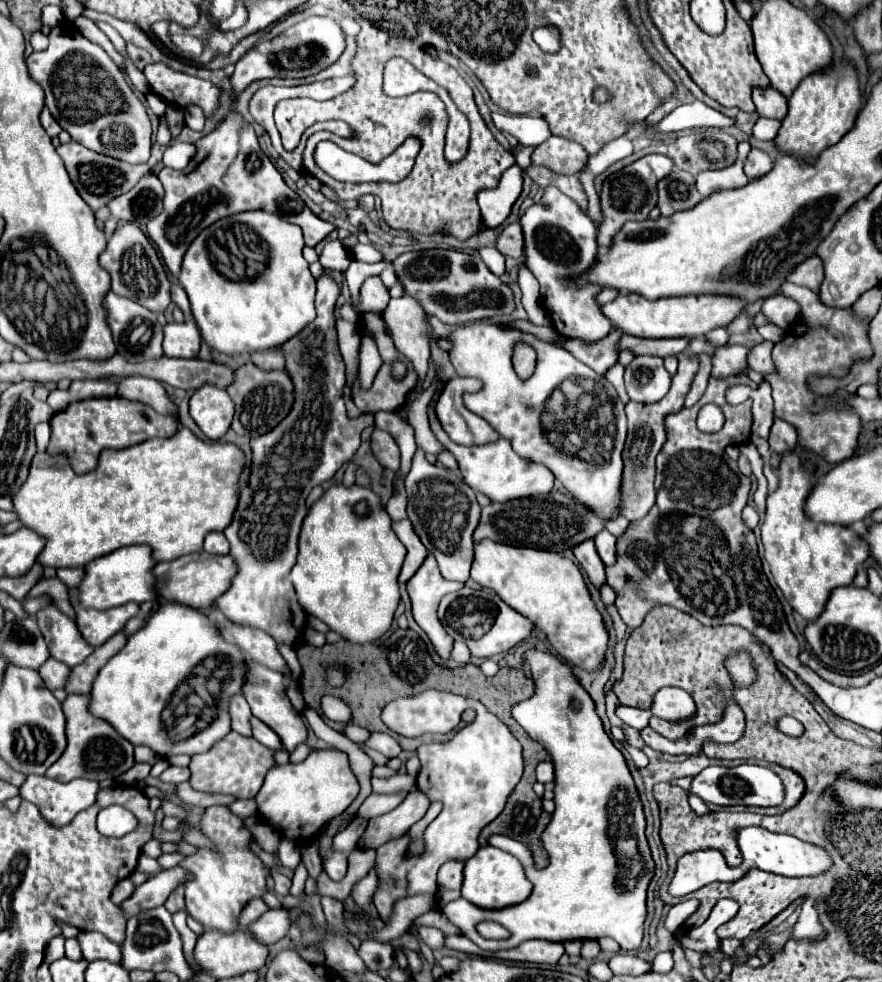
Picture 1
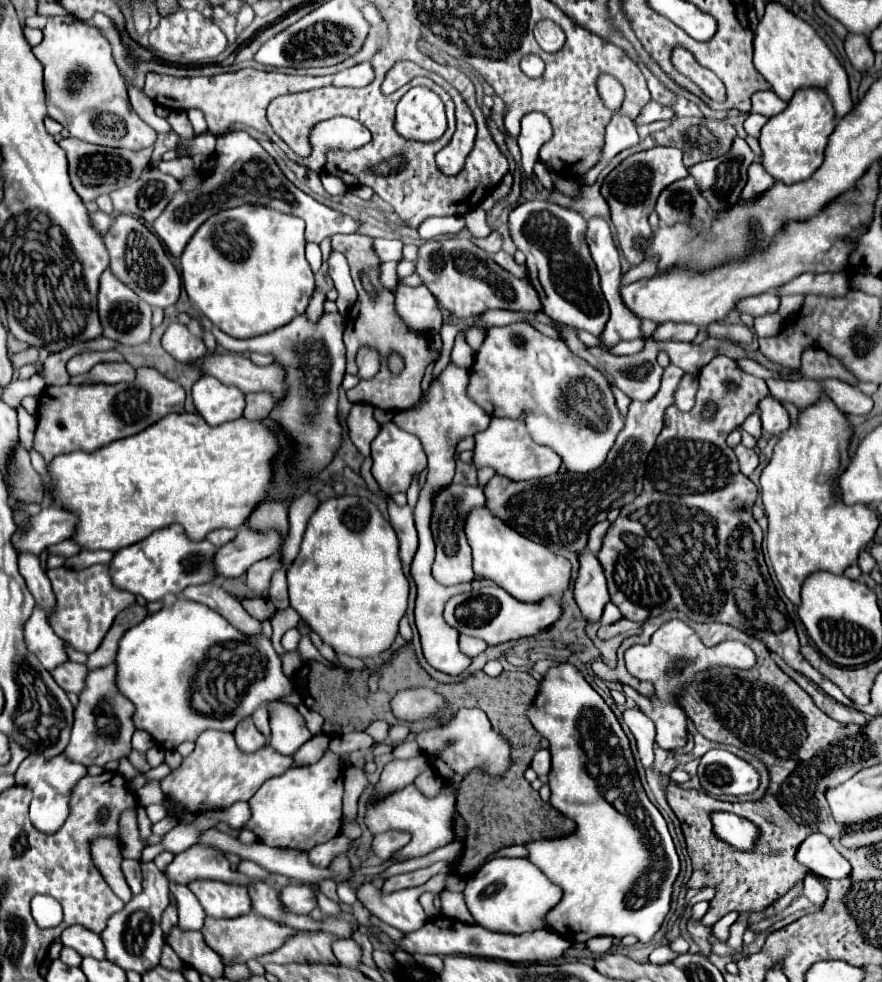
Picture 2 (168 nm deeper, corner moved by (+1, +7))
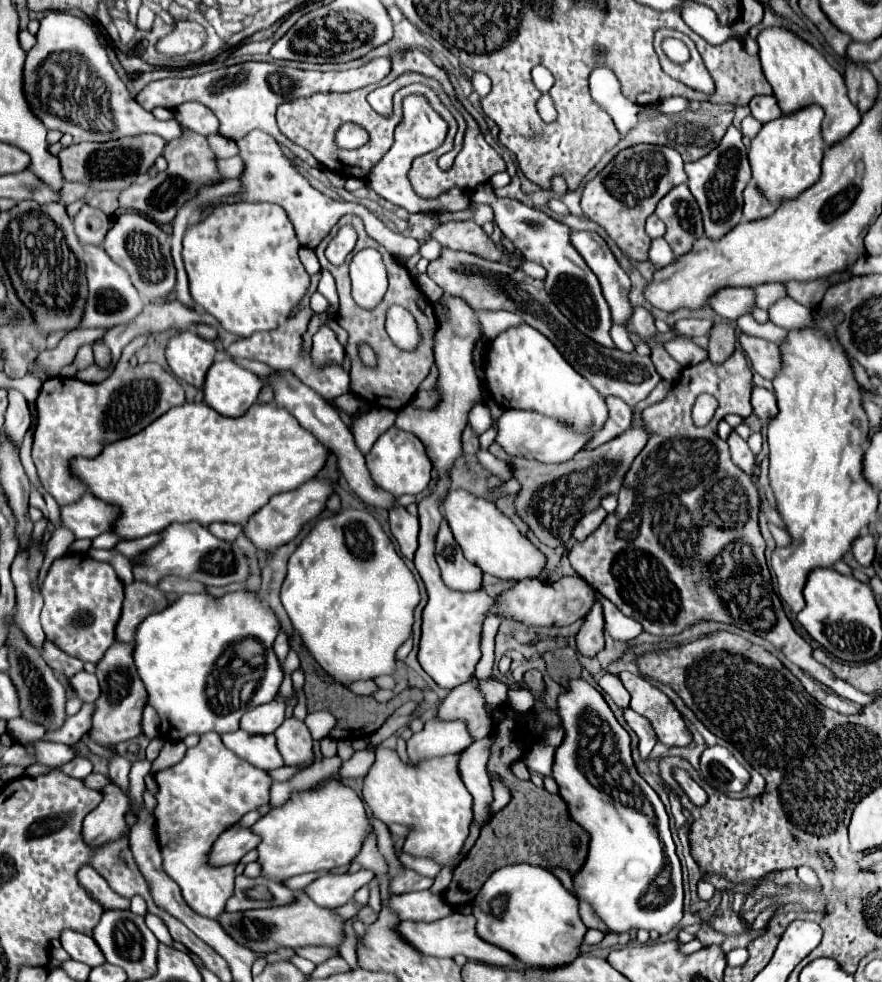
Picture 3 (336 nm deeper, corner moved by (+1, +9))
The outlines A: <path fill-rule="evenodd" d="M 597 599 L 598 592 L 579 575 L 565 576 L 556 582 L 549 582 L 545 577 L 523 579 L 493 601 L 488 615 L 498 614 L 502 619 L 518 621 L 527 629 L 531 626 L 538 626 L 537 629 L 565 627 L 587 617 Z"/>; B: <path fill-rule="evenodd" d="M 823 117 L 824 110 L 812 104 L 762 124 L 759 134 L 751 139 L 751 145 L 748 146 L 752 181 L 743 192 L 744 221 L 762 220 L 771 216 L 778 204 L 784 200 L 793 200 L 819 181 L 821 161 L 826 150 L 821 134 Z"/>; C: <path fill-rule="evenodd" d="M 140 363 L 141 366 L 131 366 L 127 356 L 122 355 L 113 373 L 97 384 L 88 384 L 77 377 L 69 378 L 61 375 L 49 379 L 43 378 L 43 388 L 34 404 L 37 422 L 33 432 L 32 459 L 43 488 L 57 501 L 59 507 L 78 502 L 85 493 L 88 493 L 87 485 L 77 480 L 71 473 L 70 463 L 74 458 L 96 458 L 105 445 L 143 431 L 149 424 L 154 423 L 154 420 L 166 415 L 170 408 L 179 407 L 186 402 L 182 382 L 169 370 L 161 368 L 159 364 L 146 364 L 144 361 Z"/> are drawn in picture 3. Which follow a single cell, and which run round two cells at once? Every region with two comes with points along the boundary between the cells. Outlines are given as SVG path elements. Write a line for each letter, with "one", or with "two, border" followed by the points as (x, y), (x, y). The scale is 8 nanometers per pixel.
A: one
B: two, border (751, 182), (762, 195), (775, 207)
C: one

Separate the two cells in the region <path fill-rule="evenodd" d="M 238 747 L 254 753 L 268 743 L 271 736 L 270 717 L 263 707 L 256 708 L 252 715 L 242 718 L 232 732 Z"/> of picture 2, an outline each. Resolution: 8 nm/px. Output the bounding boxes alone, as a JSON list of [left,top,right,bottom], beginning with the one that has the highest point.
[[252,707,270,739],[232,715,268,753]]

